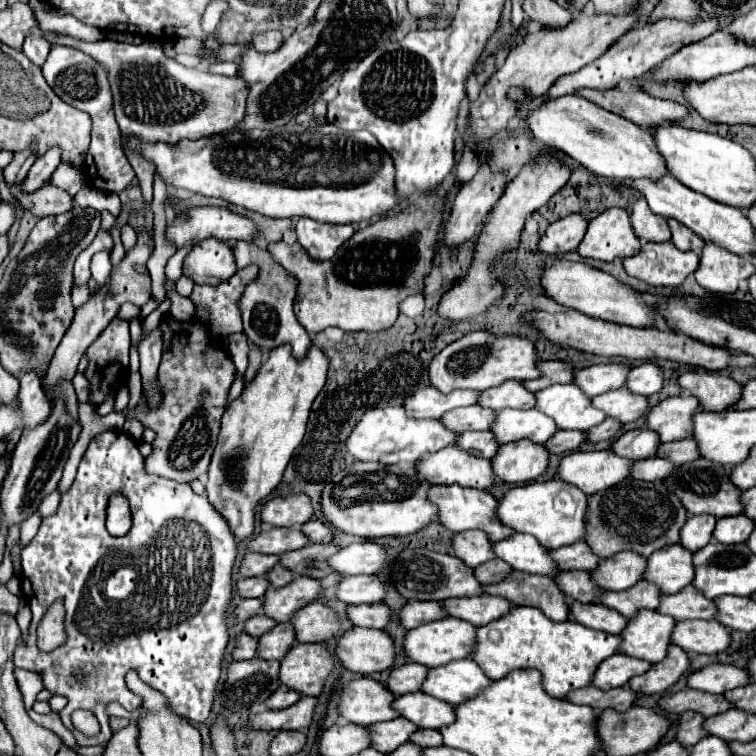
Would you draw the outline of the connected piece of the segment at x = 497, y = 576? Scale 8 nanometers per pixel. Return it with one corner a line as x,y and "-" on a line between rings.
493,559
491,563
483,563
475,569
475,577
479,577
479,583
483,585
491,585
491,583
501,583
509,573
511,573
511,565
505,563
503,559

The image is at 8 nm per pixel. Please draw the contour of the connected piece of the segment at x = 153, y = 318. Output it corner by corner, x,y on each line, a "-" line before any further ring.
166,299
158,308
150,313
143,321
142,328
147,331
151,331
159,326
162,317
169,311
170,303

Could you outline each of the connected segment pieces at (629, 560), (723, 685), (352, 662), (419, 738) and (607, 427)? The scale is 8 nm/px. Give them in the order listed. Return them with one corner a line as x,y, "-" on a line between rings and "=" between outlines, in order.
621,551
615,559
605,559
603,567
591,571
599,587
607,591
625,591
643,581
647,571
647,559
635,551
=
709,665
701,671
695,671
687,679
687,687
701,689
707,693
725,693
729,689
749,685
753,679
747,669
735,667
735,665
=
353,627
345,631
335,649
345,669
371,675
395,665
393,637
381,629
=
419,729
415,731
415,735
411,735
411,741
421,747
441,747
443,745
443,737
437,729
=
607,417
599,427
593,427
593,431
587,433
589,441
591,443
599,443
599,441
613,441
621,435
623,431
623,425
617,421
617,419
611,419

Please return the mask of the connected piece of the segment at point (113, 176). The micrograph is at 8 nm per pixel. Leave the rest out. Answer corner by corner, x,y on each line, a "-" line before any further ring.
51,47
51,53
43,65
43,75
51,89
71,107
81,109
91,115
93,121
93,131
91,131
91,147
89,155
95,165
95,175
91,177
93,187
97,189
111,189
111,191
121,191
135,179
135,171
129,165
127,157
123,155
119,147
119,127
113,115
113,103
111,103
111,89
107,83
107,75
103,67
91,59
89,55
69,49
69,47

